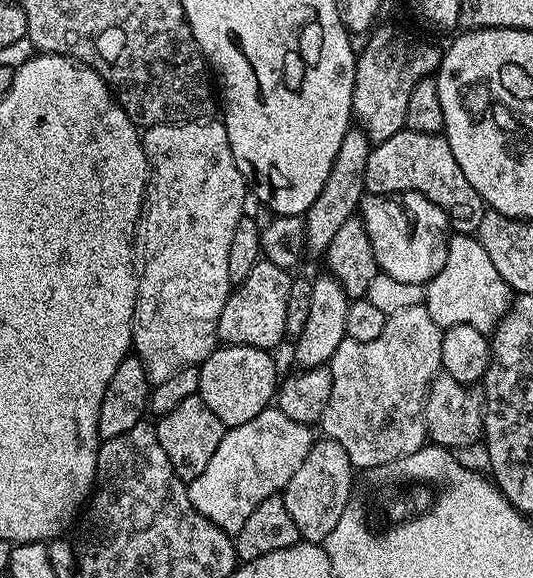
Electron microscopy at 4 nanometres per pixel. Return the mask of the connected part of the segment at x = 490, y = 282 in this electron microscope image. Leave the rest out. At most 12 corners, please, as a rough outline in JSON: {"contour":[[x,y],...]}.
{"contour":[[471,235],[450,238],[423,306],[443,329],[492,332],[511,288]]}

